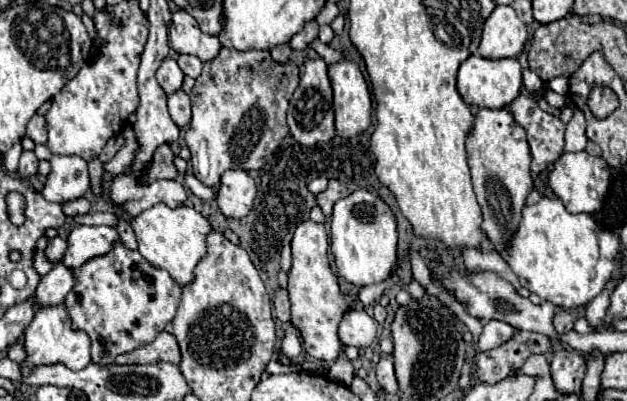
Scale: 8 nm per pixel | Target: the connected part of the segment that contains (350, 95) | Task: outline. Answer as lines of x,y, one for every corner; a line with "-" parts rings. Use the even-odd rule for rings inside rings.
343,57
329,65
329,79
333,85
335,129
341,137
363,133
371,125
371,93
357,63

